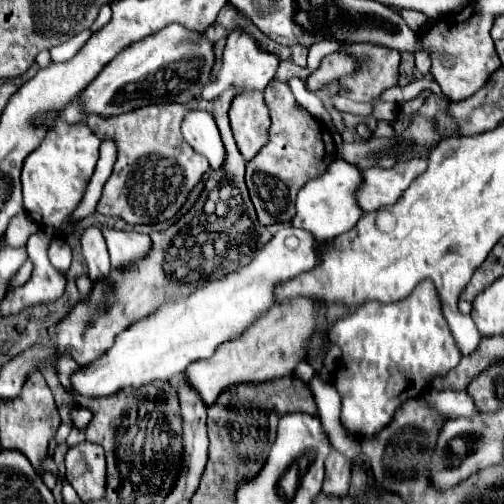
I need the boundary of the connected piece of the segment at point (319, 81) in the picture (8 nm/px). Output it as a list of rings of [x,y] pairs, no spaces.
[[[332,53],[332,55],[326,55],[318,67],[318,71],[314,71],[308,79],[306,79],[306,85],[310,91],[316,91],[320,89],[322,85],[330,83],[330,81],[338,81],[340,77],[352,73],[356,67],[356,63],[352,61],[352,57],[348,55],[342,55],[342,53]]]

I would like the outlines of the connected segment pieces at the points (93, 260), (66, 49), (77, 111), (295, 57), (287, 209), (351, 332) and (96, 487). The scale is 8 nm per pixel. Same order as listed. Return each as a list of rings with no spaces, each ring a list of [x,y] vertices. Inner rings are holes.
[[[88,227],[82,233],[82,253],[84,253],[86,261],[88,261],[88,269],[90,269],[90,279],[92,281],[110,277],[112,265],[110,265],[106,241],[104,241],[100,229]]]
[[[84,29],[82,33],[78,33],[76,37],[68,39],[66,43],[62,43],[62,45],[58,45],[58,47],[52,47],[52,49],[50,49],[52,61],[54,61],[54,63],[62,63],[62,61],[72,59],[72,57],[78,53],[78,49],[90,39],[90,35],[92,35],[92,31],[90,31],[90,29]]]
[[[72,101],[66,105],[66,109],[62,111],[62,117],[68,121],[68,123],[78,123],[82,121],[82,109],[80,109],[80,103],[78,101]]]
[[[294,45],[290,47],[290,59],[296,63],[296,65],[306,65],[306,55],[308,55],[308,47],[302,47],[302,45]]]
[[[272,81],[272,85],[268,85],[268,89],[264,91],[264,101],[270,109],[272,119],[270,141],[252,161],[246,163],[246,185],[250,191],[250,199],[256,207],[260,225],[288,223],[294,217],[296,193],[302,189],[304,183],[324,173],[326,149],[330,153],[330,161],[334,159],[334,141],[332,133],[324,123],[298,109],[298,103],[288,83]]]
[[[422,281],[414,289],[414,293],[402,301],[394,301],[394,303],[368,301],[360,305],[354,313],[350,313],[348,317],[342,317],[340,321],[336,321],[336,325],[330,327],[328,339],[342,349],[342,361],[334,375],[334,387],[342,395],[340,421],[363,438],[374,436],[374,433],[378,433],[382,427],[390,423],[394,411],[402,403],[400,395],[410,383],[416,385],[416,395],[418,395],[428,387],[430,377],[446,375],[450,369],[454,369],[460,363],[460,357],[462,357],[440,313],[438,295],[430,281]]]
[[[88,441],[70,447],[66,453],[66,479],[78,489],[82,501],[102,499],[106,489],[104,449]]]

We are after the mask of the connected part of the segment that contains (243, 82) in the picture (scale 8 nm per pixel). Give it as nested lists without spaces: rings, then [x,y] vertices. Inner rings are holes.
[[[234,31],[232,35],[228,35],[228,41],[226,41],[226,47],[222,53],[222,67],[220,67],[216,79],[204,87],[202,97],[216,99],[226,89],[236,89],[238,93],[254,93],[254,91],[262,93],[266,89],[266,85],[274,79],[276,65],[278,65],[276,55],[270,55],[268,51],[260,51],[250,35]]]

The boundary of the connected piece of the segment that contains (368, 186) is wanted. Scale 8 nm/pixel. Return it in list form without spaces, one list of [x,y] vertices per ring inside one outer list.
[[[428,149],[426,157],[416,157],[416,161],[400,161],[392,169],[364,169],[362,181],[356,189],[356,199],[362,211],[376,211],[386,205],[394,205],[398,197],[408,189],[408,185],[426,171],[428,157],[432,149]]]

